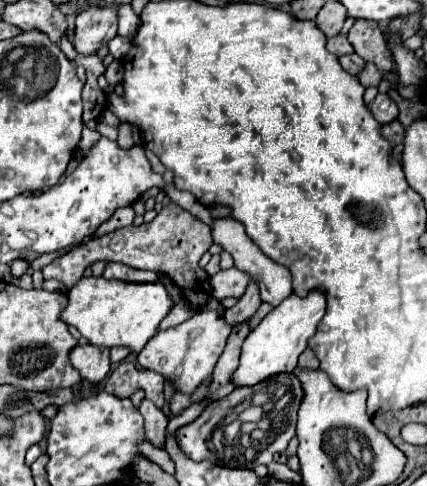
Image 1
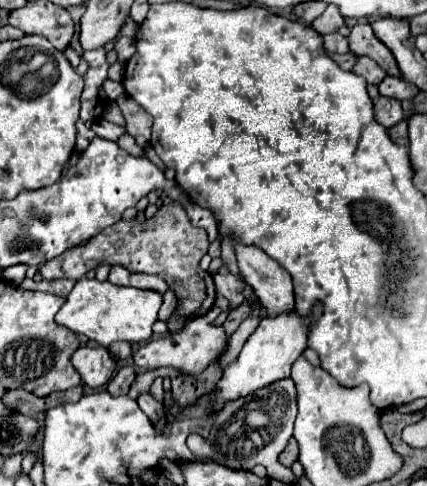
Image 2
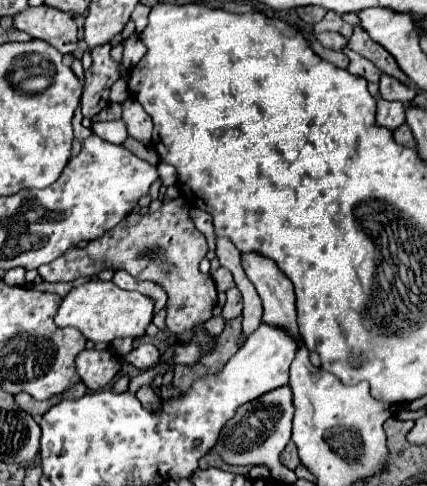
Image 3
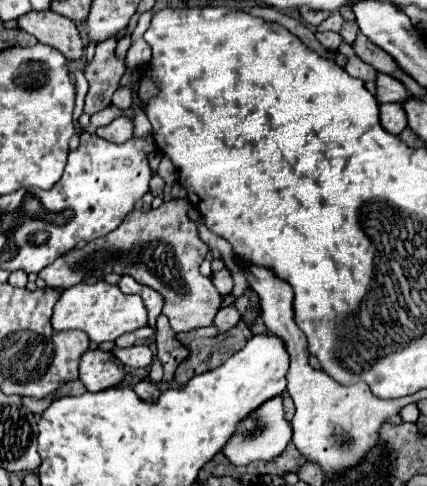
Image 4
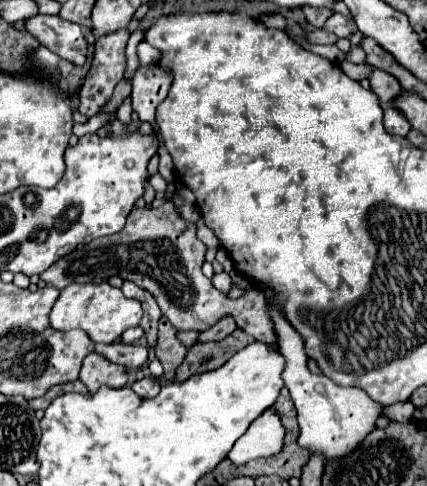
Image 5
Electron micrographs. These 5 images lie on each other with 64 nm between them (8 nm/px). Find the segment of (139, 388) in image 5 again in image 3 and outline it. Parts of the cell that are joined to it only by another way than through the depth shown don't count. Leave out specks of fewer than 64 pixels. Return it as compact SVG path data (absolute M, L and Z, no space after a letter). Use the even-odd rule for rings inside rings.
M142 386L142 388L136 392L136 398L142 402L142 406L144 406L146 410L150 410L150 412L158 412L158 410L160 410L162 400L160 400L158 392L156 392L154 388L150 388L150 386Z

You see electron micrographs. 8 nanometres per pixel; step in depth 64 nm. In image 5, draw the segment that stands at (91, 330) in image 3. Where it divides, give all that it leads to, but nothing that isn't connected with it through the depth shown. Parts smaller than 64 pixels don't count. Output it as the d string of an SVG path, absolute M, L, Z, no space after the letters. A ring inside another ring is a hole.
M108 282L102 284L70 284L60 290L60 296L50 312L50 326L56 330L74 330L82 328L94 342L114 342L122 336L124 330L138 326L142 318L142 306L138 300L128 300L118 288Z

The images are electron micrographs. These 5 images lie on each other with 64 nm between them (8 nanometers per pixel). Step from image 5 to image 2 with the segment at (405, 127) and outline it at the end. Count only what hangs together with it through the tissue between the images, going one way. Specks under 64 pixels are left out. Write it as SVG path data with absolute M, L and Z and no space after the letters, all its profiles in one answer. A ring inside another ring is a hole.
M380 96L374 104L374 118L378 124L382 124L384 128L392 128L394 124L398 124L400 120L404 120L402 114L402 106L398 100L394 98L384 98Z

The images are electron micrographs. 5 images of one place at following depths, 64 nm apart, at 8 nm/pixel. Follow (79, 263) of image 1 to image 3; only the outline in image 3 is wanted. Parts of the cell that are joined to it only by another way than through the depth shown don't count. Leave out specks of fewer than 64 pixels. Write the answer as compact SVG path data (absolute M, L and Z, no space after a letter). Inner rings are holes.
M176 198L148 214L128 214L116 228L108 230L98 240L88 242L84 248L70 248L64 256L38 268L44 282L74 282L78 278L98 276L102 270L126 270L136 280L152 280L160 284L166 294L166 326L172 334L182 334L212 318L218 302L212 276L198 270L200 260L208 252L202 232L196 230L190 218L190 204L186 198Z

